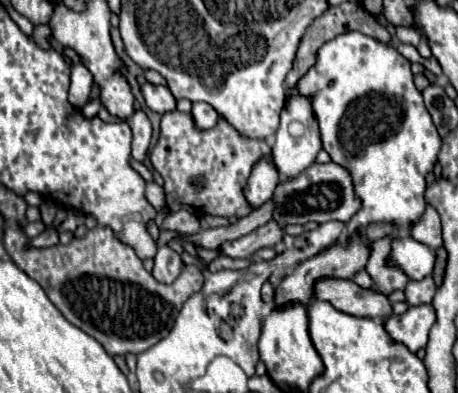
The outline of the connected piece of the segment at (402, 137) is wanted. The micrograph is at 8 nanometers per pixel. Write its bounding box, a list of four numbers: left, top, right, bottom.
[298,31,440,231]

